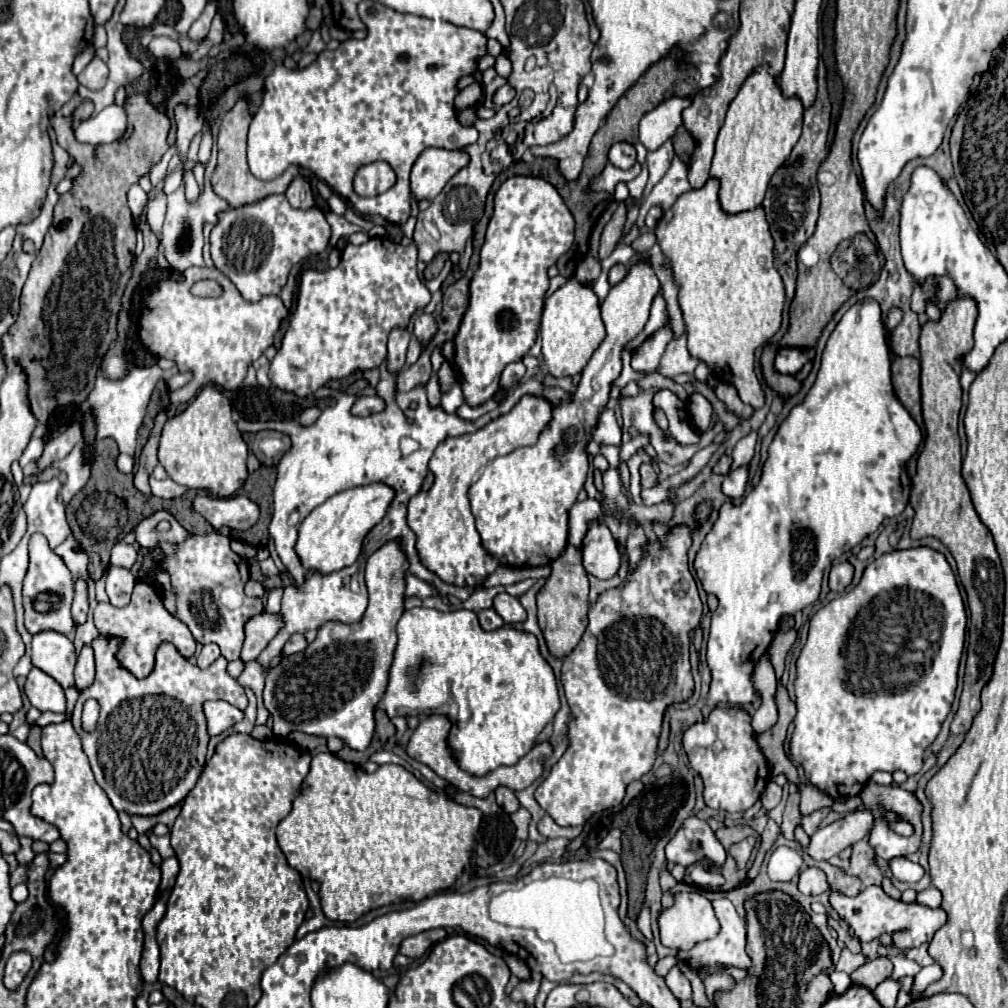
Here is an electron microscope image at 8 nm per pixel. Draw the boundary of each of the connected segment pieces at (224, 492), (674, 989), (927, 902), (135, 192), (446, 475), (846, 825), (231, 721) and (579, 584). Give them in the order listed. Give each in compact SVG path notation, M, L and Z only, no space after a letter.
M204 386L194 402L176 418L170 418L160 436L158 458L168 476L186 488L208 490L212 496L228 498L248 478L246 456L248 446L233 419L232 403L214 386Z
M678 964L666 974L666 986L670 988L670 992L672 992L678 1000L688 1000L688 998L692 998L690 980L682 974L682 970L680 970Z
M930 886L930 888L926 888L926 890L922 890L918 894L918 902L924 904L924 906L928 906L928 908L938 908L940 906L940 900L942 900L940 890L934 888L934 886Z
M134 184L134 186L130 188L130 192L128 192L128 208L130 208L130 212L132 212L132 220L134 220L136 226L138 226L138 222L140 222L142 212L144 212L146 198L148 198L146 192L144 192L138 184Z
M524 396L508 414L492 420L474 434L446 438L430 460L434 484L428 492L416 494L408 504L408 526L416 534L416 550L420 562L428 566L440 580L454 586L480 588L484 580L498 568L498 562L482 548L480 534L474 526L470 512L468 488L474 476L486 466L488 460L506 456L516 448L534 446L538 434L552 418L552 404L540 396Z
M868 808L854 812L844 820L832 822L830 826L820 828L812 836L806 848L806 854L814 860L830 860L832 856L840 854L844 848L862 840L870 832L872 822L874 822L874 816Z
M216 700L216 702L204 702L204 716L208 722L208 734L210 736L218 736L222 732L226 732L228 728L232 728L236 722L242 720L242 710L238 710L236 706L224 702L224 700Z
M568 546L562 552L562 556L552 562L552 574L538 594L538 624L550 654L554 654L556 658L564 658L576 648L588 626L586 612L588 612L588 576L582 566L582 552L574 546Z

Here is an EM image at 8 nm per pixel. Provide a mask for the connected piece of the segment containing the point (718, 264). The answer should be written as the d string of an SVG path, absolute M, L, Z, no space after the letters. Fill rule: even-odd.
M710 178L704 188L682 194L674 206L664 212L656 226L656 240L668 258L672 278L678 286L678 304L686 324L688 352L704 362L718 378L730 372L730 384L736 386L742 402L762 408L764 392L754 374L754 350L768 342L780 328L784 306L784 284L774 268L774 242L762 208L754 212L726 214L718 202L718 180Z

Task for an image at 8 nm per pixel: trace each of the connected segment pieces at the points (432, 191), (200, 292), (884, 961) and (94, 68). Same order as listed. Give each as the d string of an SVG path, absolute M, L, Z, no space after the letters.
M428 148L412 166L410 190L416 202L432 200L446 182L464 166L468 166L468 154L464 150Z
M204 280L204 282L196 282L192 286L192 294L194 296L220 296L222 294L222 286L216 280Z
M880 956L880 958L860 966L852 974L852 980L854 980L854 984L862 984L862 986L874 990L880 982L890 978L890 974L892 974L892 962L888 958L884 958L884 956Z
M96 56L96 58L80 72L78 82L84 84L84 86L90 88L90 90L100 90L100 88L106 84L106 78L108 78L108 66Z

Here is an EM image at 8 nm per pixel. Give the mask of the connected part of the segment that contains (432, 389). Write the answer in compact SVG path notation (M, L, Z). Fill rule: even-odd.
M432 374L432 378L430 378L430 382L426 384L426 392L428 392L428 404L432 406L432 408L438 408L440 406L440 386L438 386L438 378L436 378L436 374Z

